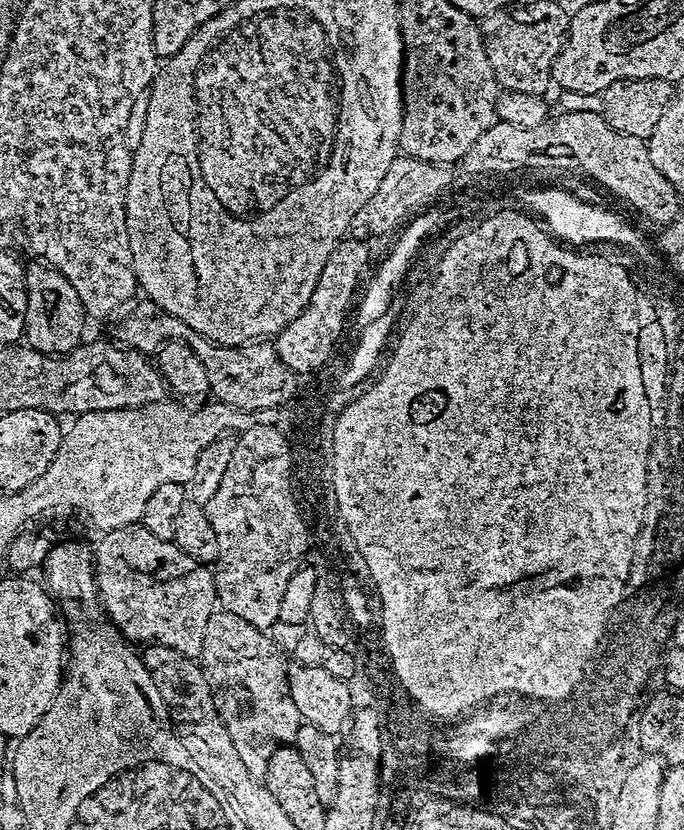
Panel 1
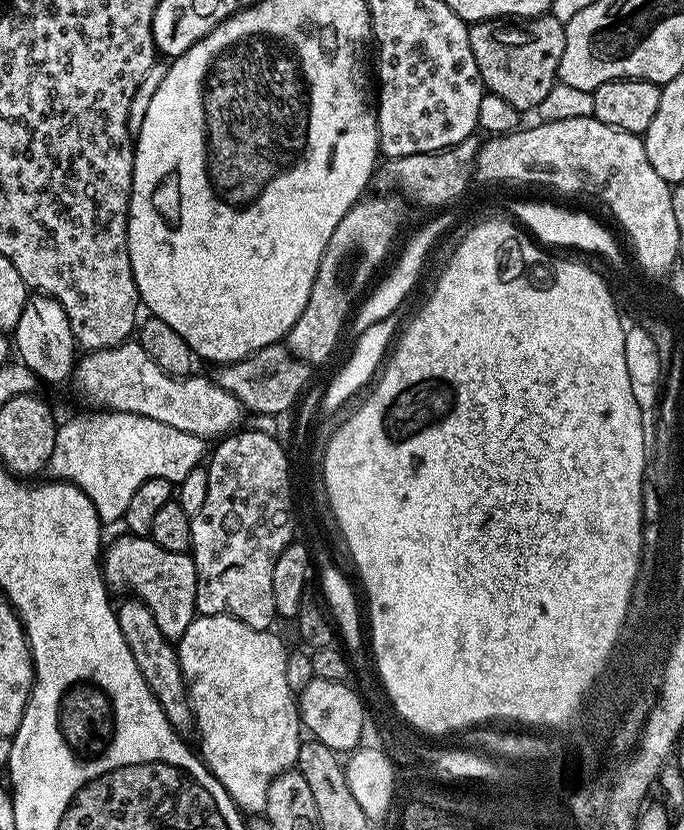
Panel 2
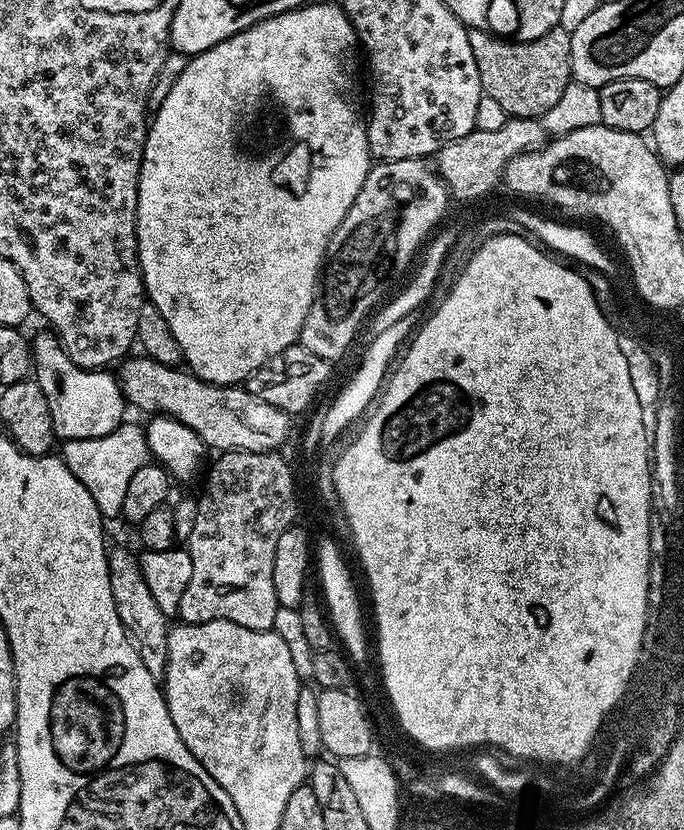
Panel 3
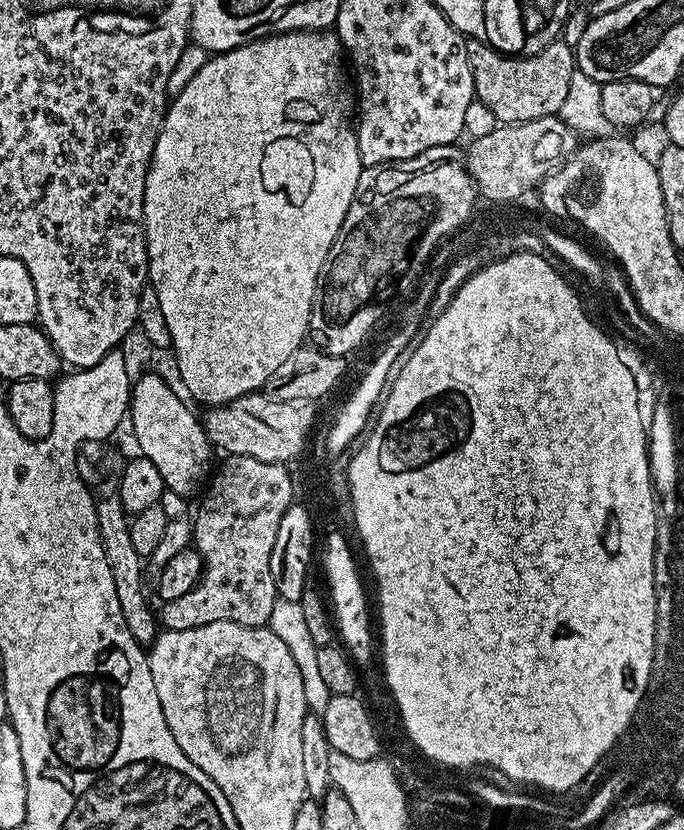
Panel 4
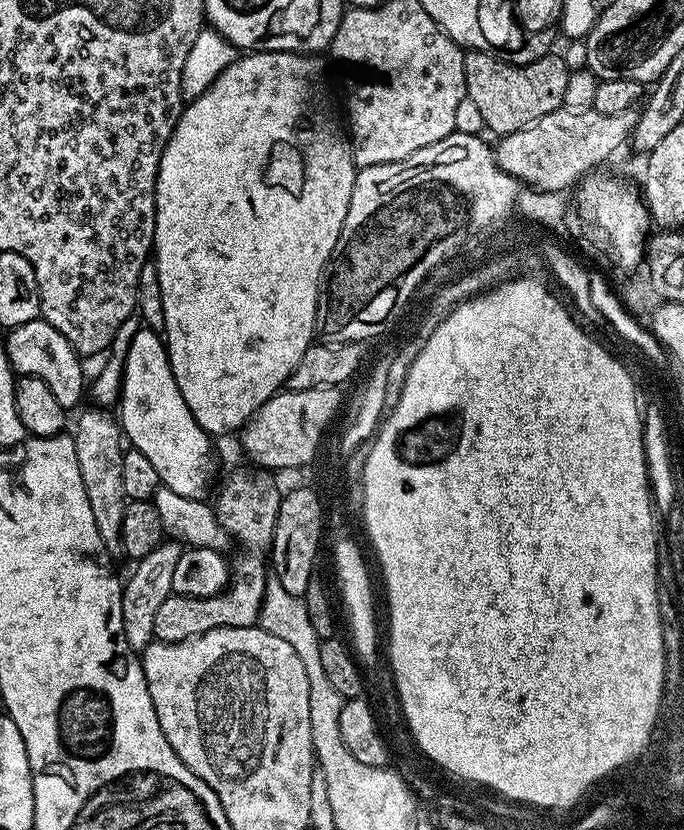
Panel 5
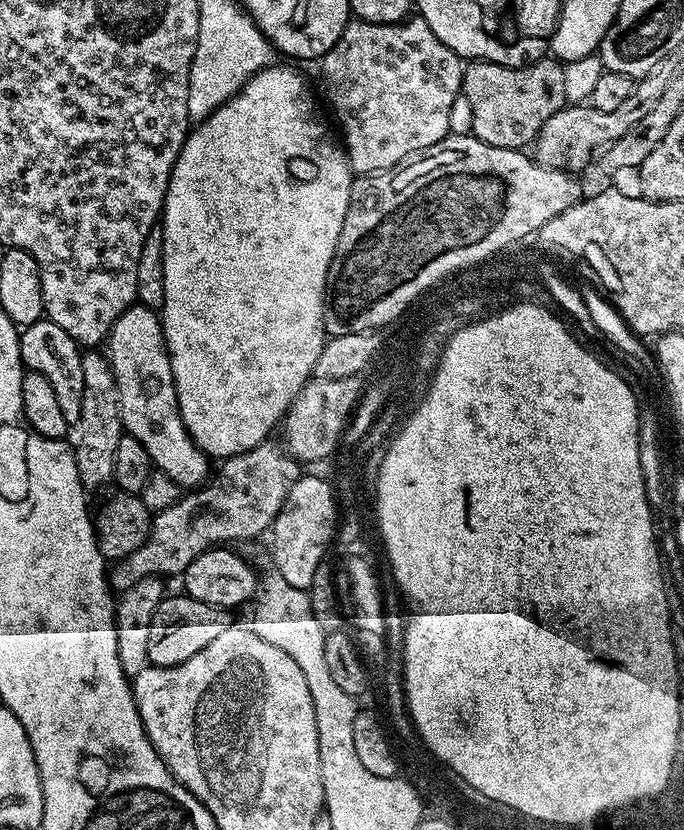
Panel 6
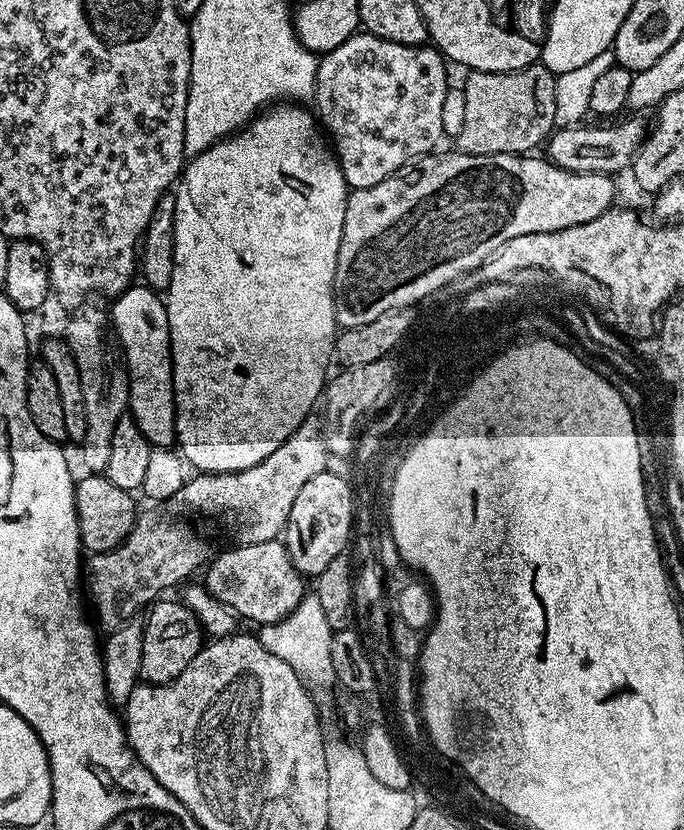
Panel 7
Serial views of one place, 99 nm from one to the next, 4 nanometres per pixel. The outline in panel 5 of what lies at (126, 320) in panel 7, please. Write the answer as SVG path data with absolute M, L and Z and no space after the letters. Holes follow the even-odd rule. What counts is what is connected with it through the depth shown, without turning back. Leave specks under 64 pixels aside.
M141 326L130 342L129 352L124 360L119 408L118 419L127 443L135 451L146 454L147 460L154 465L154 470L158 470L161 485L174 490L174 494L182 494L182 498L207 501L213 491L212 479L216 476L216 456L212 453L214 440L209 433L200 429L194 414L190 414L190 406L186 406L186 398L182 398L178 382L174 382L174 374L170 370L168 345L159 331Z

